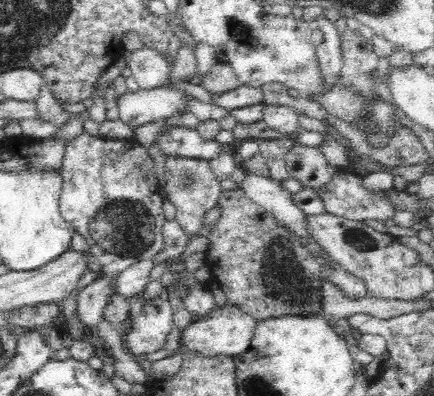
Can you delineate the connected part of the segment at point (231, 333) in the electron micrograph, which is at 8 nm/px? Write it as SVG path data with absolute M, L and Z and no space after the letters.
M231 304L217 306L207 317L197 319L182 330L179 339L180 349L189 348L208 357L241 356L242 353L247 353L251 347L257 323L258 320L249 315L241 306Z

